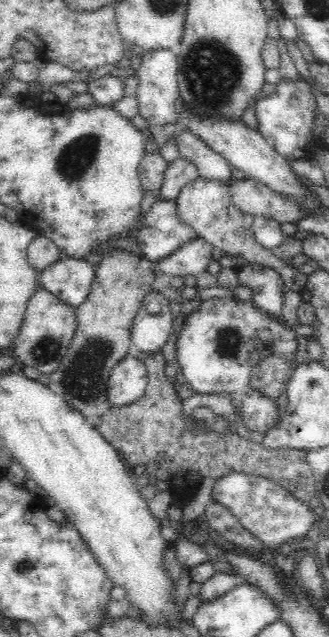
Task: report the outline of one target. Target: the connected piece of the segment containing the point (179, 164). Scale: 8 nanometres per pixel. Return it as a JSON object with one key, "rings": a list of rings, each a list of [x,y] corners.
{"rings":[[[176,159],[167,164],[164,181],[162,181],[156,197],[160,201],[175,200],[185,185],[198,178],[198,170],[192,162],[186,159]]]}

